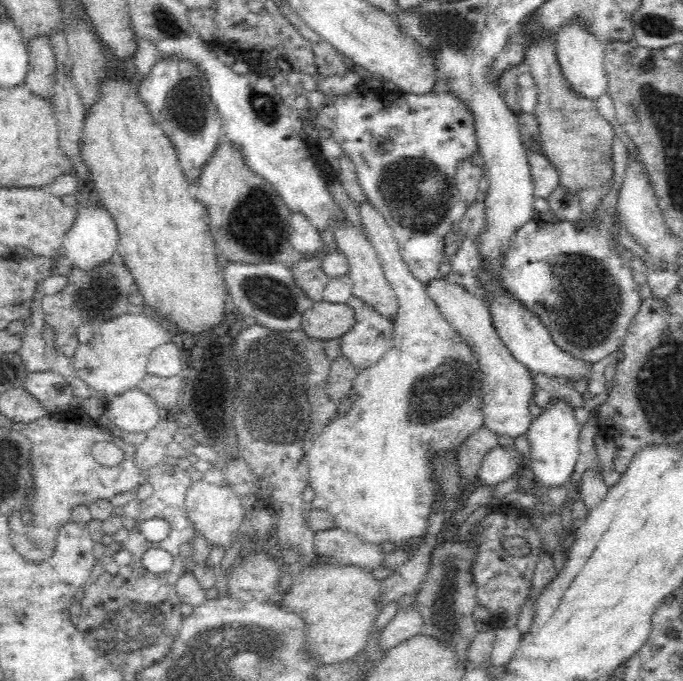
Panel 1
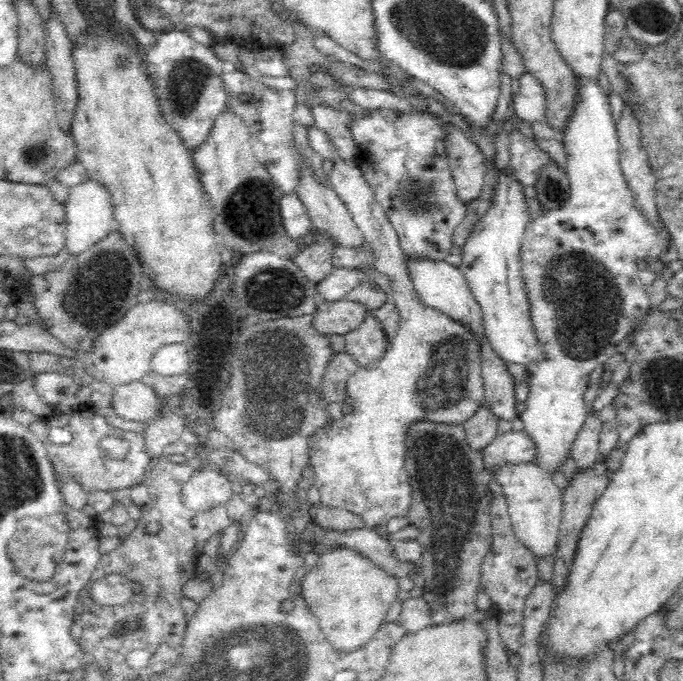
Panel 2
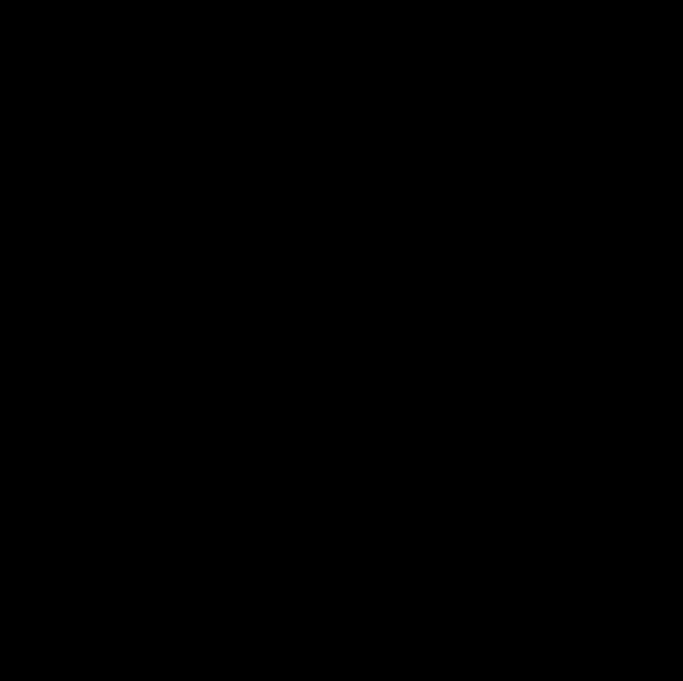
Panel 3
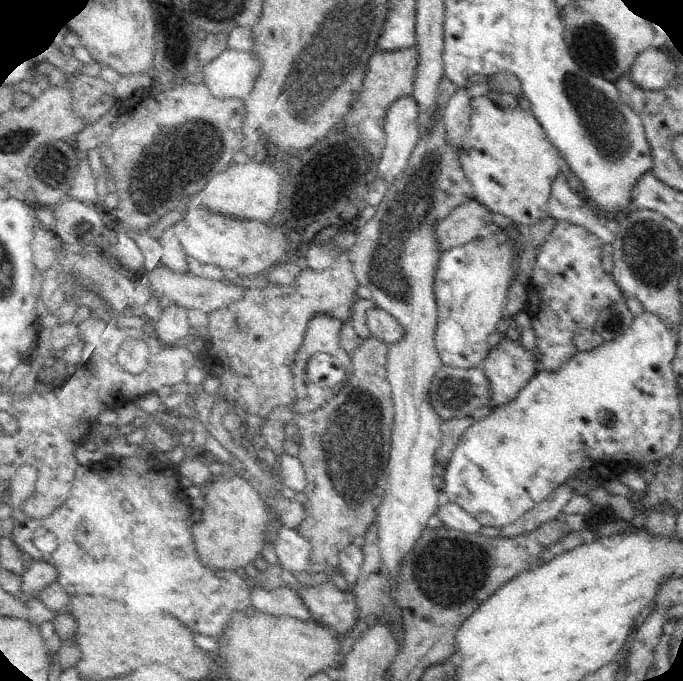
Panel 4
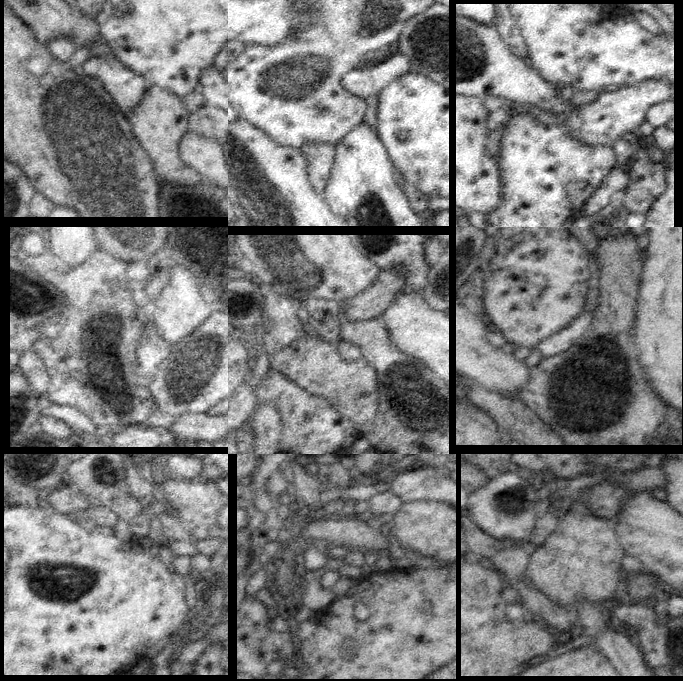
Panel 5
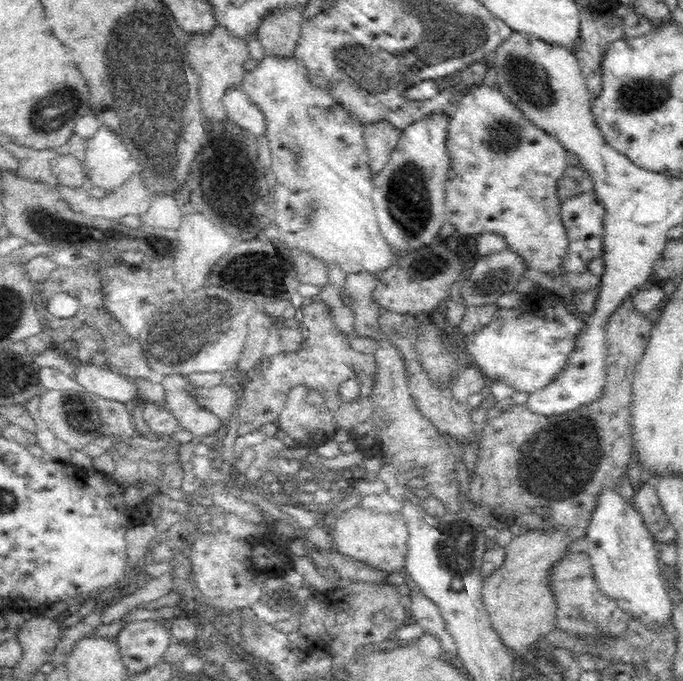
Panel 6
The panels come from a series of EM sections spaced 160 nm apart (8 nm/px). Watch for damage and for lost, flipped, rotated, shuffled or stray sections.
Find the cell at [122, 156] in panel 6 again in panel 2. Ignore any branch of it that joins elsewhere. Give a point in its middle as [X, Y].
[89, 208]

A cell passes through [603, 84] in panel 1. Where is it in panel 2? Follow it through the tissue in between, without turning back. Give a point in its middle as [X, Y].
[581, 5]

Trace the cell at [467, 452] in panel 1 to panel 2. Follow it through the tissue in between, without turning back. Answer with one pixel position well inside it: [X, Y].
[481, 430]

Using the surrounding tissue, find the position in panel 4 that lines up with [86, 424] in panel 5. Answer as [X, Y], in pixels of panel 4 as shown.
[106, 187]

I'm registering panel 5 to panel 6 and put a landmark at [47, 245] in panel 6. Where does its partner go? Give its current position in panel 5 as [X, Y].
[37, 322]

